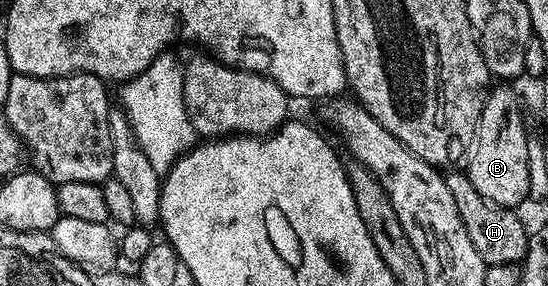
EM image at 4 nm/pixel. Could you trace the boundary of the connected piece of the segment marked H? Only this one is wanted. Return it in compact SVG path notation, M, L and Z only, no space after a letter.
M450 172L445 175L448 184L448 192L452 192L452 200L456 200L456 212L460 216L460 220L464 220L464 228L468 232L468 240L472 240L472 248L476 248L476 252L480 252L482 261L487 266L495 266L496 264L512 264L513 262L521 263L526 256L526 249L530 243L530 234L526 226L517 218L515 211L508 206L497 206L492 204L492 200L484 200L484 196L480 196L480 192L476 192L472 188L469 177L465 173L454 174L458 172Z

